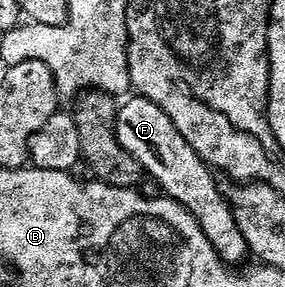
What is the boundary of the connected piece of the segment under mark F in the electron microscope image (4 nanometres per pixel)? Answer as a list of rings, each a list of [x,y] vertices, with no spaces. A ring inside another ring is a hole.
[[[133,94],[125,98],[117,109],[116,135],[122,148],[136,159],[143,174],[158,181],[163,194],[182,204],[194,221],[198,221],[202,233],[206,233],[206,241],[214,245],[220,259],[229,265],[240,265],[247,260],[244,258],[249,258],[246,237],[242,237],[242,229],[238,229],[238,221],[234,221],[234,213],[225,192],[222,187],[220,191],[216,184],[217,176],[213,168],[192,148],[190,141],[178,133],[174,121],[170,121],[161,107],[143,95]]]

